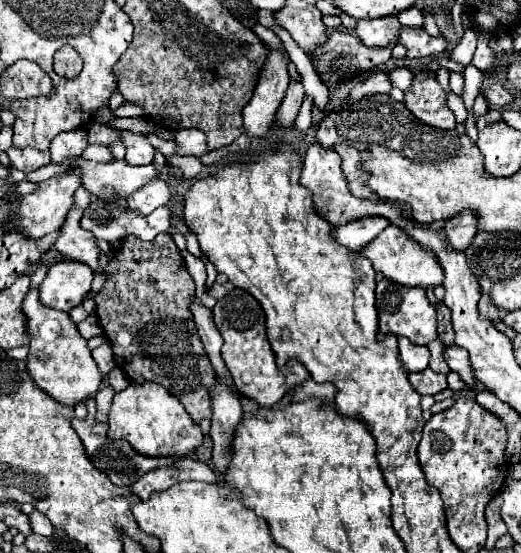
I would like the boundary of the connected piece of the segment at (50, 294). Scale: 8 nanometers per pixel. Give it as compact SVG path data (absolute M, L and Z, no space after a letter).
M63 260L49 268L45 282L39 286L39 302L69 312L73 306L81 304L83 296L91 290L93 270L83 262Z

